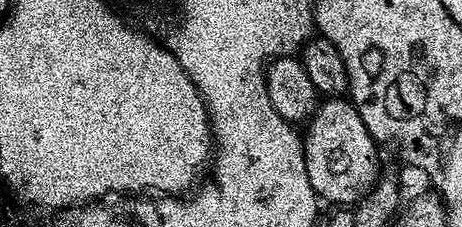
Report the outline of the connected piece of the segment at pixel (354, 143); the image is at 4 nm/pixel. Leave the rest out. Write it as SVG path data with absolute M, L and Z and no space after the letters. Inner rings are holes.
M345 97L319 101L318 109L305 123L306 138L301 139L308 180L312 180L314 193L323 203L335 202L338 208L353 207L368 193L380 177L378 171L379 143L364 128L360 112Z

